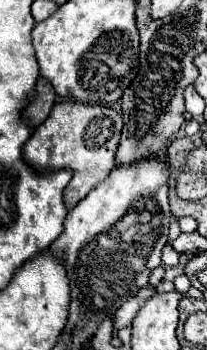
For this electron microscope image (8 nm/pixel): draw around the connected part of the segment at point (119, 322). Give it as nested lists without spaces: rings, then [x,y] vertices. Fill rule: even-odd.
[[[146,287],[146,289],[140,289],[138,297],[132,297],[132,301],[126,301],[126,305],[122,305],[122,307],[118,309],[118,313],[114,315],[114,329],[124,329],[124,327],[128,327],[128,325],[132,323],[132,319],[136,317],[138,309],[144,305],[144,301],[146,301],[148,297],[152,297],[154,293],[156,293],[154,287]]]

